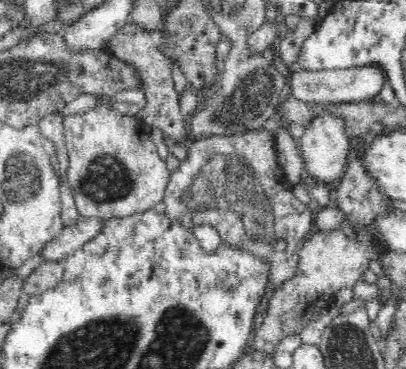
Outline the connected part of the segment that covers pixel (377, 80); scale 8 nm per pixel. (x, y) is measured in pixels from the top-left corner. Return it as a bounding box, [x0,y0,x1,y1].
[290,67,386,104]

